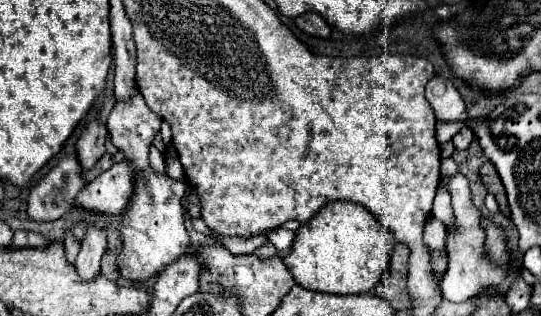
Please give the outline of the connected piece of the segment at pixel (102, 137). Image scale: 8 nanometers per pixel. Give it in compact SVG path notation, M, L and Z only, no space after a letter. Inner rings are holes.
M100 117L90 119L88 125L82 129L80 139L76 143L76 153L82 163L84 173L96 165L96 161L104 155L104 141L106 141L106 125L100 121Z

